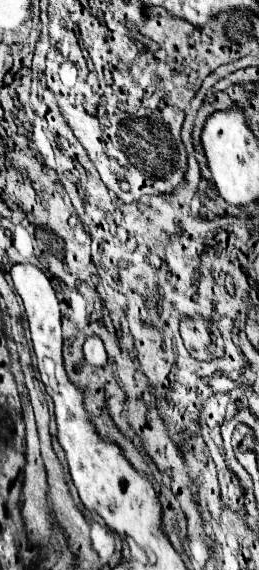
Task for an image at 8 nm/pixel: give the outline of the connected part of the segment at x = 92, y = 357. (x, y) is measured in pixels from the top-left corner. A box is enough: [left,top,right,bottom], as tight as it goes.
[83,336,107,368]

